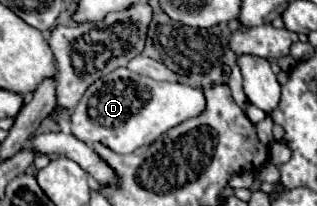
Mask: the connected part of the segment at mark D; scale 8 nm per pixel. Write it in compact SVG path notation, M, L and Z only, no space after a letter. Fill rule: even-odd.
M127 68L95 80L71 112L71 134L85 144L101 142L117 154L129 154L139 146L147 146L157 140L167 128L181 124L183 120L197 116L205 108L203 92L179 82L157 82L147 76L139 76Z

